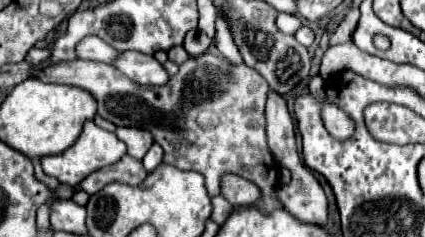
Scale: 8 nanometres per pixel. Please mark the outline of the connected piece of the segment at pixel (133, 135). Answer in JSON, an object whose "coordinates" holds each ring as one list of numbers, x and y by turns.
{"coordinates":[[117,128,115,134,127,144,127,154,131,154,133,158,139,158,139,160,143,158,143,154,153,144,153,134,149,130,141,130,141,128]]}

